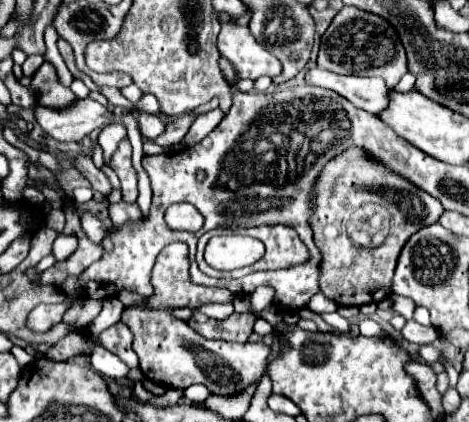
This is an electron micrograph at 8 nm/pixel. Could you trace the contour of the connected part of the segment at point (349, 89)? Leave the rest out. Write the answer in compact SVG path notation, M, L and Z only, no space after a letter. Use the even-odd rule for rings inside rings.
M308 69L306 83L336 91L344 99L352 101L358 109L378 115L388 105L388 87L380 77L346 77L328 73L324 69Z

